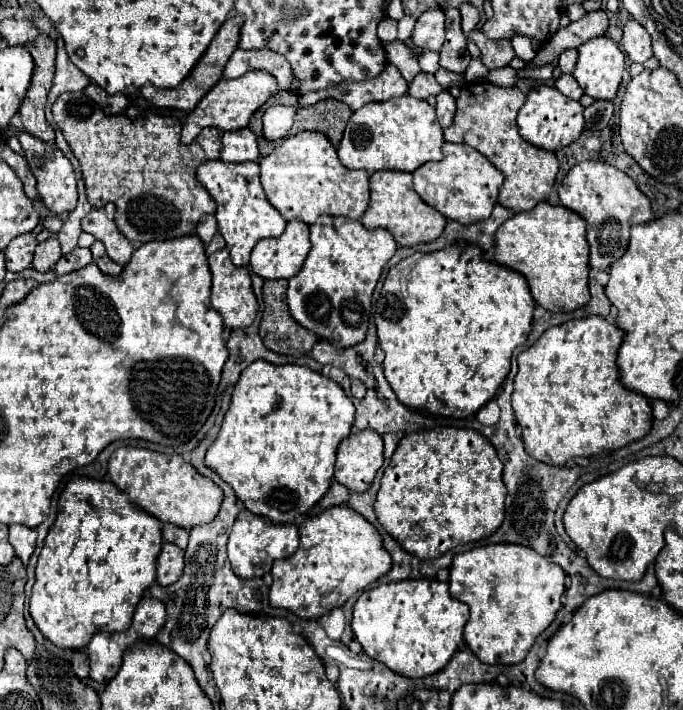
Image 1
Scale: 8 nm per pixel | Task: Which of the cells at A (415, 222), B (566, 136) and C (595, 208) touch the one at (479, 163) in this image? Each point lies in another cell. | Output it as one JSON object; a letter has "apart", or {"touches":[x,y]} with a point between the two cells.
{"A":{"touches":[423,199]},"B":"apart","C":"apart"}

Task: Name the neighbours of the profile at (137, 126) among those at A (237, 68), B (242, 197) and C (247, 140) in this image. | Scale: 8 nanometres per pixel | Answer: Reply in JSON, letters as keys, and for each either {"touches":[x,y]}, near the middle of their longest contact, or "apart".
{"A":"apart","B":{"touches":[203,185]},"C":{"touches":[221,145]}}

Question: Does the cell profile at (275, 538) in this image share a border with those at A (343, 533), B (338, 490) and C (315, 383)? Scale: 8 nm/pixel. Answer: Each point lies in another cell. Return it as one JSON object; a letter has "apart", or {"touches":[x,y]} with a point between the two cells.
{"A":{"touches":[292,553]},"B":"apart","C":{"touches":[268,519]}}

